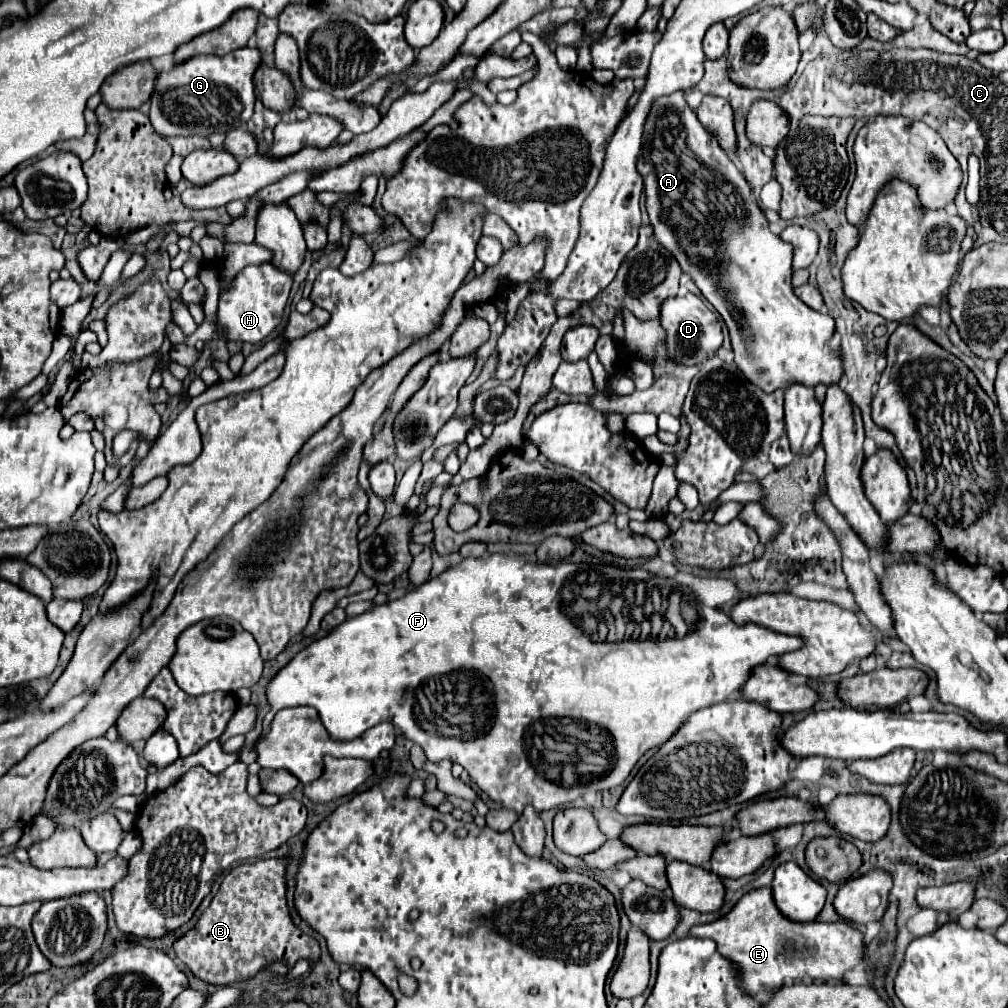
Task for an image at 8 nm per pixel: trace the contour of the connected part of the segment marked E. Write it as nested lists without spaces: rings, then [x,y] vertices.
[[[770,887],[746,893],[728,915],[714,923],[692,927],[690,935],[716,941],[718,951],[738,965],[746,993],[764,1004],[776,989],[786,983],[786,979],[810,977],[824,981],[834,979],[844,983],[844,975],[860,965],[866,953],[864,935],[844,921],[794,923],[784,917],[772,899]]]

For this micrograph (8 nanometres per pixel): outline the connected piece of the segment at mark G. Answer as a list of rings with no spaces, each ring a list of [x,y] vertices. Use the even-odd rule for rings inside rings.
[[[238,49],[224,57],[198,55],[184,65],[174,67],[170,73],[160,73],[156,79],[154,95],[150,99],[150,121],[158,135],[200,135],[228,133],[242,127],[254,113],[254,85],[252,75],[262,61],[258,49]]]

